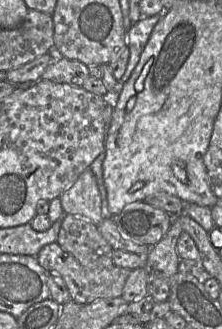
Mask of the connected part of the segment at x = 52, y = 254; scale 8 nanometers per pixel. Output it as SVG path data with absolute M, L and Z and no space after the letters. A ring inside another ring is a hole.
M57 242L44 246L36 258L47 272L57 273L63 278L71 300L80 305L86 305L99 299L122 297L125 282L131 272L127 268L115 265L104 269L85 268L71 254L64 251Z

